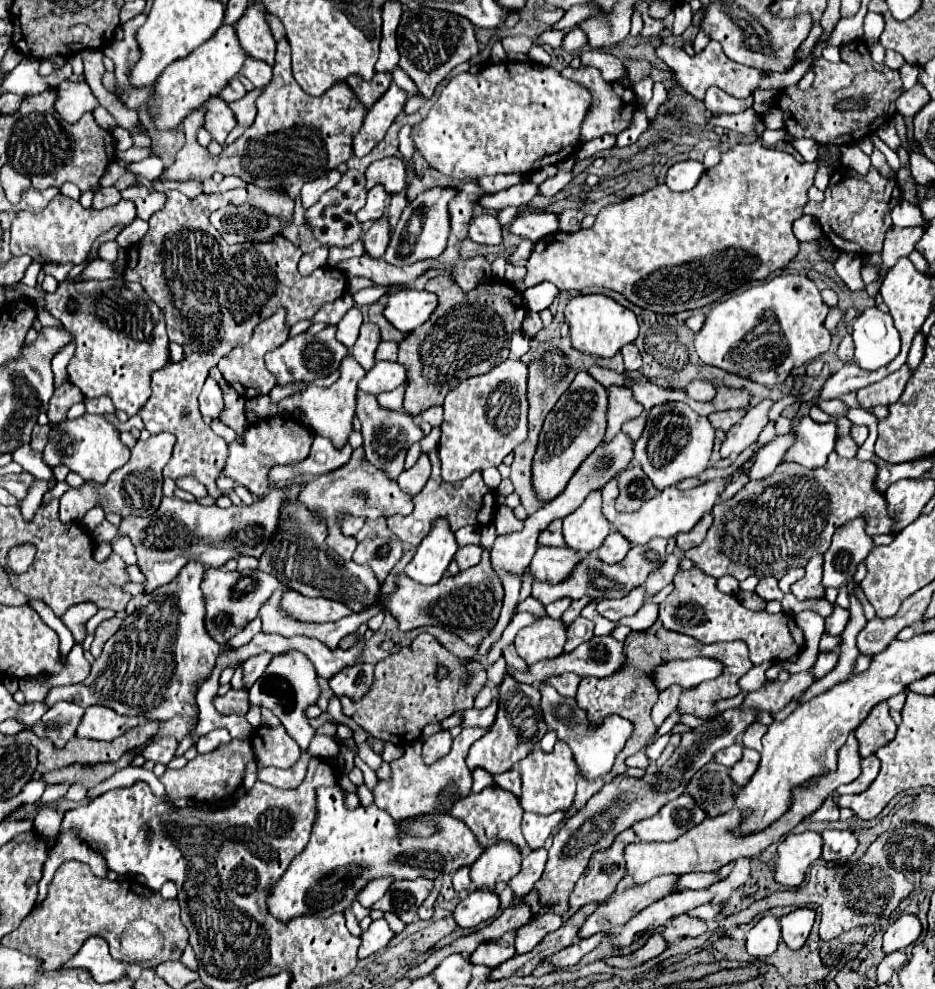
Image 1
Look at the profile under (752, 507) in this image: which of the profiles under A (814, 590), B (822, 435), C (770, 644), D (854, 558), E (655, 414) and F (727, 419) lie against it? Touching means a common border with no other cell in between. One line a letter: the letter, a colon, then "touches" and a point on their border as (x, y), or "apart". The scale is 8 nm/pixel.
A: touches (812, 558)
B: touches (807, 467)
C: touches (705, 572)
D: touches (845, 523)
E: apart
F: apart

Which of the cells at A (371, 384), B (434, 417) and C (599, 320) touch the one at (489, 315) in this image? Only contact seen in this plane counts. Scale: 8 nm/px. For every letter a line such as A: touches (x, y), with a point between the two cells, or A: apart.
A: touches (407, 371)
B: touches (430, 407)
C: apart

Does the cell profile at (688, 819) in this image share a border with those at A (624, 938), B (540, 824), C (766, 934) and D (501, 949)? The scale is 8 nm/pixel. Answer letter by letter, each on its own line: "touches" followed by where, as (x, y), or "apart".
A: apart
B: apart
C: apart
D: apart

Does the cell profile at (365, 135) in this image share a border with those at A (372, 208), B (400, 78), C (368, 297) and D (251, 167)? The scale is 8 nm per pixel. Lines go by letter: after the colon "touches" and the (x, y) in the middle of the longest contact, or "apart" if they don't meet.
A: apart
B: touches (402, 88)
C: apart
D: touches (358, 132)

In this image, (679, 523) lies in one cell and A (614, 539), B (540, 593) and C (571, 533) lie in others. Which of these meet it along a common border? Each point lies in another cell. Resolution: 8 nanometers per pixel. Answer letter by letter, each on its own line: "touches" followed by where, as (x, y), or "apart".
A: touches (623, 535)
B: touches (650, 539)
C: touches (604, 512)

